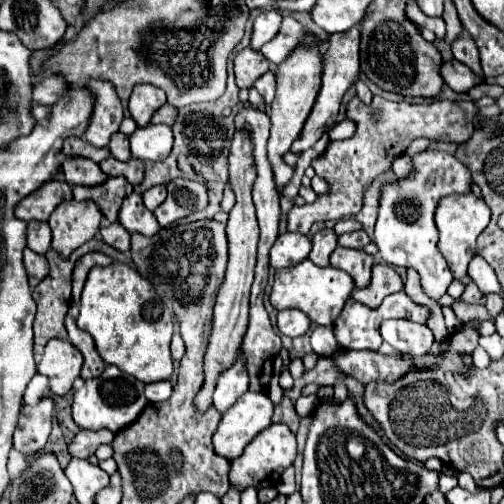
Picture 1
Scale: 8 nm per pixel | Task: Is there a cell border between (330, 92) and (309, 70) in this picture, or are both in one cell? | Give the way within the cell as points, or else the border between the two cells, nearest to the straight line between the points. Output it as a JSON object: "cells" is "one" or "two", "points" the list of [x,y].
{"cells":"two","points":[[291,151],[295,141],[300,138],[300,134],[303,134],[304,124],[312,113],[316,98],[320,93],[323,72],[323,50]]}

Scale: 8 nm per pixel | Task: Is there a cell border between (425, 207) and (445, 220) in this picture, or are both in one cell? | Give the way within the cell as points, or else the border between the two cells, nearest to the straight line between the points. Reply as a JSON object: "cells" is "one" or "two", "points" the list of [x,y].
{"cells":"two","points":[[454,278],[446,259],[437,249],[439,232],[435,223],[436,208],[439,206],[442,198],[454,194],[471,193]]}

